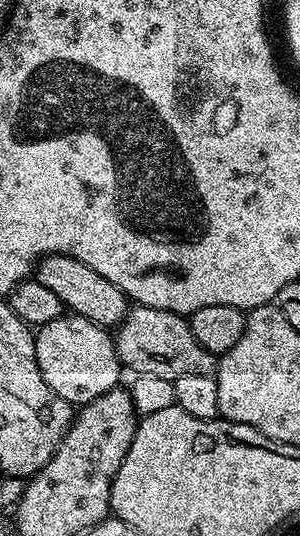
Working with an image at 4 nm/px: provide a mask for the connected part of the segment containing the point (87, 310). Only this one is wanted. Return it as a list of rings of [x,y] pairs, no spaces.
[[[61,254],[44,256],[33,269],[33,279],[41,282],[41,286],[45,286],[48,290],[53,290],[53,294],[61,298],[64,309],[98,324],[101,328],[114,329],[127,317],[129,311],[127,295],[117,286],[113,286],[109,278],[101,278],[97,270],[85,266],[85,262],[77,262],[77,258]]]

